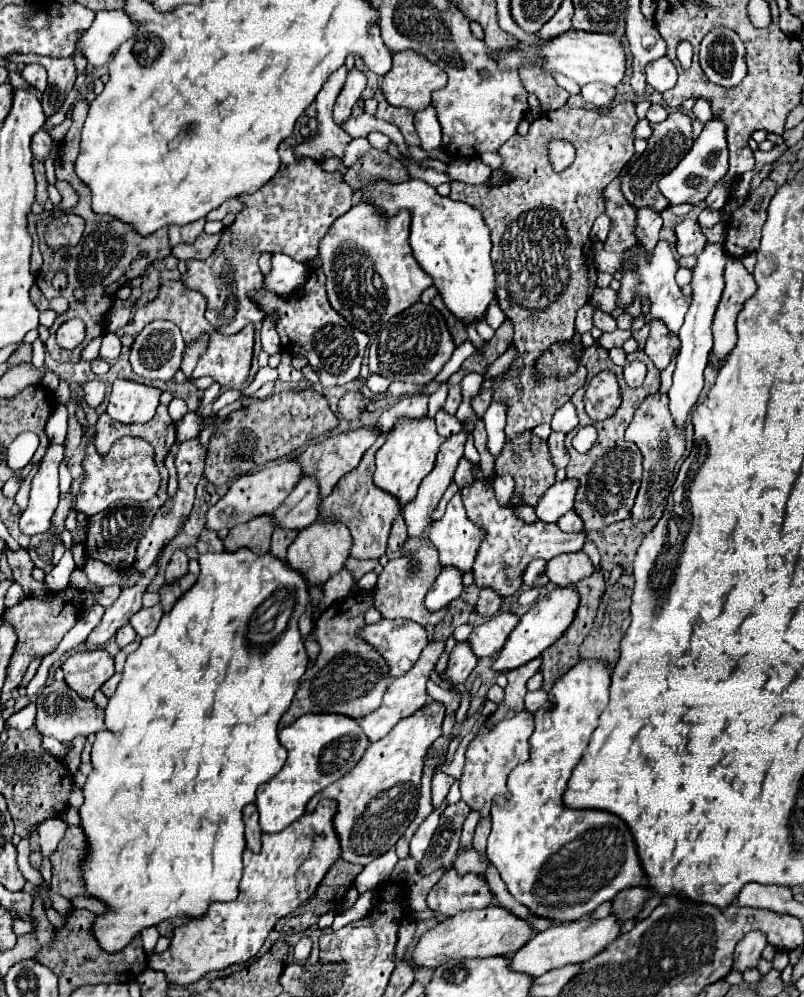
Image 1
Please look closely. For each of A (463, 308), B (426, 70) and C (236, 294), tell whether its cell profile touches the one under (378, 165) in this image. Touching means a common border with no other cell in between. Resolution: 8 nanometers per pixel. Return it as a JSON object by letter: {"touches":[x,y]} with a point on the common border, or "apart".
{"A":{"touches":[383,179]},"B":"apart","C":{"touches":[348,184]}}

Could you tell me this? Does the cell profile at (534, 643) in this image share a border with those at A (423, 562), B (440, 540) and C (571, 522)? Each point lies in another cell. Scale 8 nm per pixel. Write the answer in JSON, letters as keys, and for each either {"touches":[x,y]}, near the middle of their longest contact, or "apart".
{"A":"apart","B":"apart","C":"apart"}

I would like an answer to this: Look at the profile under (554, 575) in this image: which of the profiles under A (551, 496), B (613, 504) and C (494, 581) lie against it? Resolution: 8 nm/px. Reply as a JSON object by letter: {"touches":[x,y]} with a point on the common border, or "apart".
{"A":"apart","B":"apart","C":{"touches":[564,552]}}

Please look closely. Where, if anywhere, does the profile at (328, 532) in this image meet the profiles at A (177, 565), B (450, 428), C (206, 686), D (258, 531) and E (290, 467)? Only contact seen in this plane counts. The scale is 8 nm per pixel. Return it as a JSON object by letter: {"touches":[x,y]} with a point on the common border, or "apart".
{"A":"apart","B":"apart","C":{"touches":[298,570]},"D":"apart","E":"apart"}

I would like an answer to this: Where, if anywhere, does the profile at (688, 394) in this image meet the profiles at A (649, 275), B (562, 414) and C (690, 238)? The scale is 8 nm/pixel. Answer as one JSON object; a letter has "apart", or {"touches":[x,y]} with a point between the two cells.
{"A":{"touches":[685,314]},"B":"apart","C":{"touches":[701,249]}}

